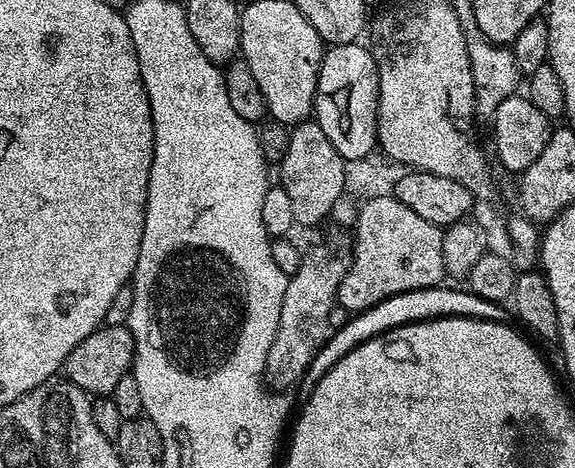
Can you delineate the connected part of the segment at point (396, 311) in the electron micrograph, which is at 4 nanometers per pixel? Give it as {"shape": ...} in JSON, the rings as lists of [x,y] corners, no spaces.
{"shape":[[[446,285],[428,287],[421,290],[409,290],[407,293],[395,294],[390,298],[369,307],[367,310],[358,312],[347,325],[337,330],[326,340],[324,346],[317,351],[312,359],[311,365],[305,371],[305,378],[298,383],[295,394],[298,402],[304,403],[309,399],[310,393],[314,391],[314,385],[317,384],[323,376],[350,351],[351,348],[357,347],[361,343],[381,335],[385,331],[401,327],[403,324],[425,322],[428,319],[437,318],[469,318],[485,319],[489,322],[506,322],[509,317],[509,311],[502,304],[487,302],[486,299],[480,298],[474,293],[462,289],[449,289]]]}

